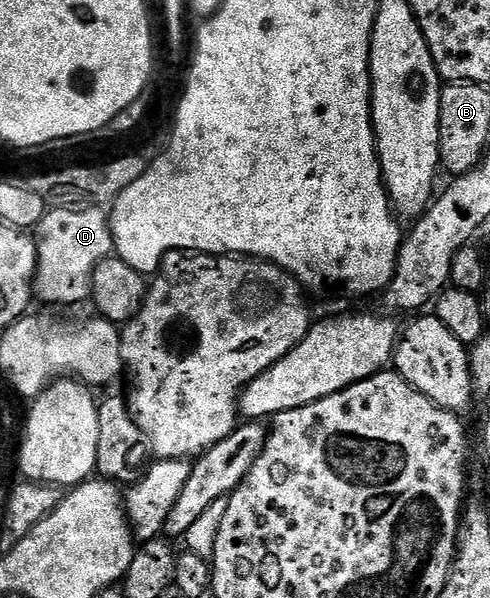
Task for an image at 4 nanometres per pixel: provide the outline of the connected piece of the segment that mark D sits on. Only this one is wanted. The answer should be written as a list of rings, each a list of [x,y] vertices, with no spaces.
[[[54,206],[49,210],[50,212],[43,211],[40,219],[36,225],[36,233],[33,237],[34,242],[34,254],[36,257],[36,267],[34,270],[34,278],[32,281],[32,287],[34,289],[35,297],[40,301],[43,300],[46,304],[82,304],[87,303],[90,300],[90,287],[92,286],[92,274],[96,270],[96,266],[100,266],[102,260],[108,259],[114,252],[114,235],[110,232],[110,217],[101,207],[98,206]]]

